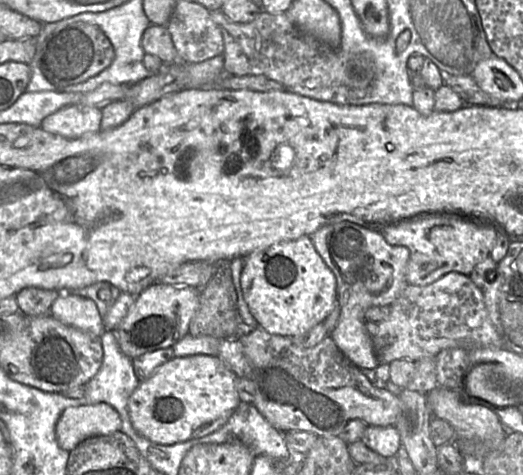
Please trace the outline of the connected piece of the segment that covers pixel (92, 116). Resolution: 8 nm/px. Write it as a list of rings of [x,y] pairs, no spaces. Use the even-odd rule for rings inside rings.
[[[80,104],[68,105],[47,116],[41,128],[67,139],[77,139],[100,130],[102,109]]]

